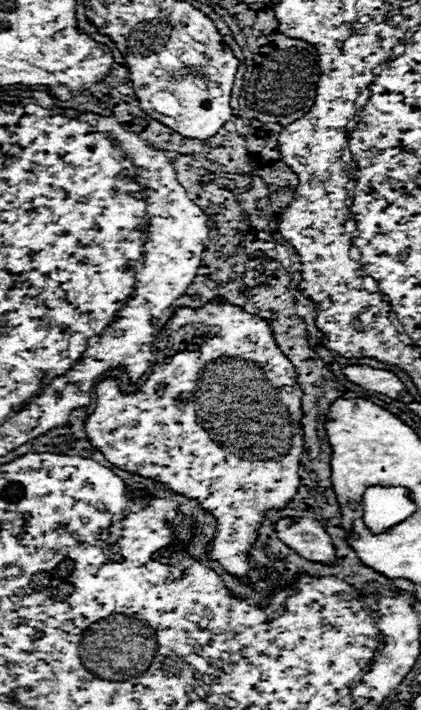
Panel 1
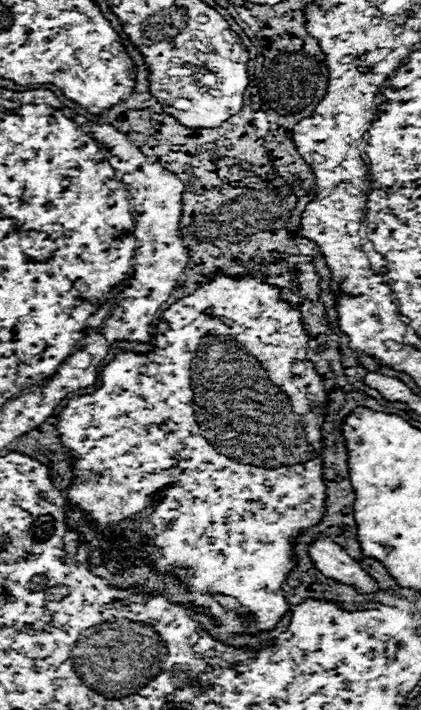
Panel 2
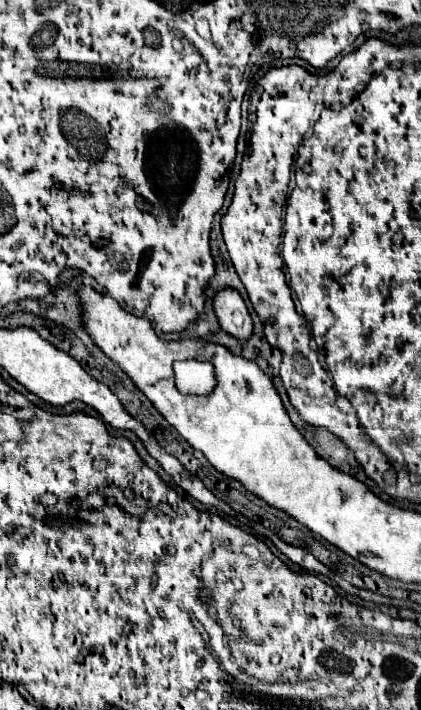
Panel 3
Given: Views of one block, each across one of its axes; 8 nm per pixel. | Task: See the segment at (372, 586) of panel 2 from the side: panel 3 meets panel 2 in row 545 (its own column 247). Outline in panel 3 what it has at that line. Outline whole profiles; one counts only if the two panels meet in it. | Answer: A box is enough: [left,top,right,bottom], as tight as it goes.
[212,288,252,340]

